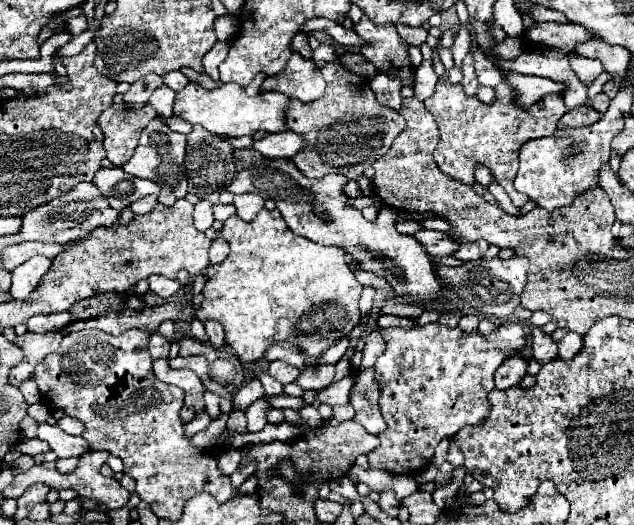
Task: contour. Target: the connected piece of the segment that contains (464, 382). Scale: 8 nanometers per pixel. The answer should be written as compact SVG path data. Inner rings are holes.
M505 322L491 336L481 336L479 330L467 334L461 328L443 324L425 324L413 328L385 328L385 352L375 362L375 376L379 378L381 398L379 408L387 422L387 430L379 434L381 444L367 454L371 468L383 468L393 474L413 476L423 472L431 460L433 450L443 438L455 436L463 426L479 426L487 420L491 404L489 392L495 388L493 374L503 360L525 348L529 332L521 322Z

